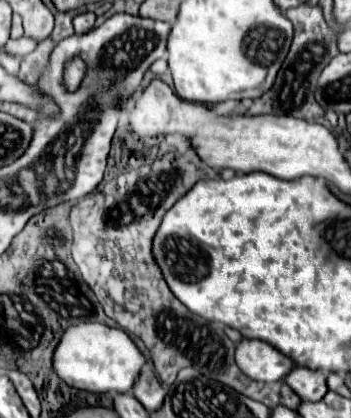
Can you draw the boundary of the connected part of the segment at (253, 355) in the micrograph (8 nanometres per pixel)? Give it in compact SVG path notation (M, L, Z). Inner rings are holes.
M243 337L235 345L235 359L245 375L265 383L281 381L293 369L293 361L287 355L281 355L281 351L259 339Z

